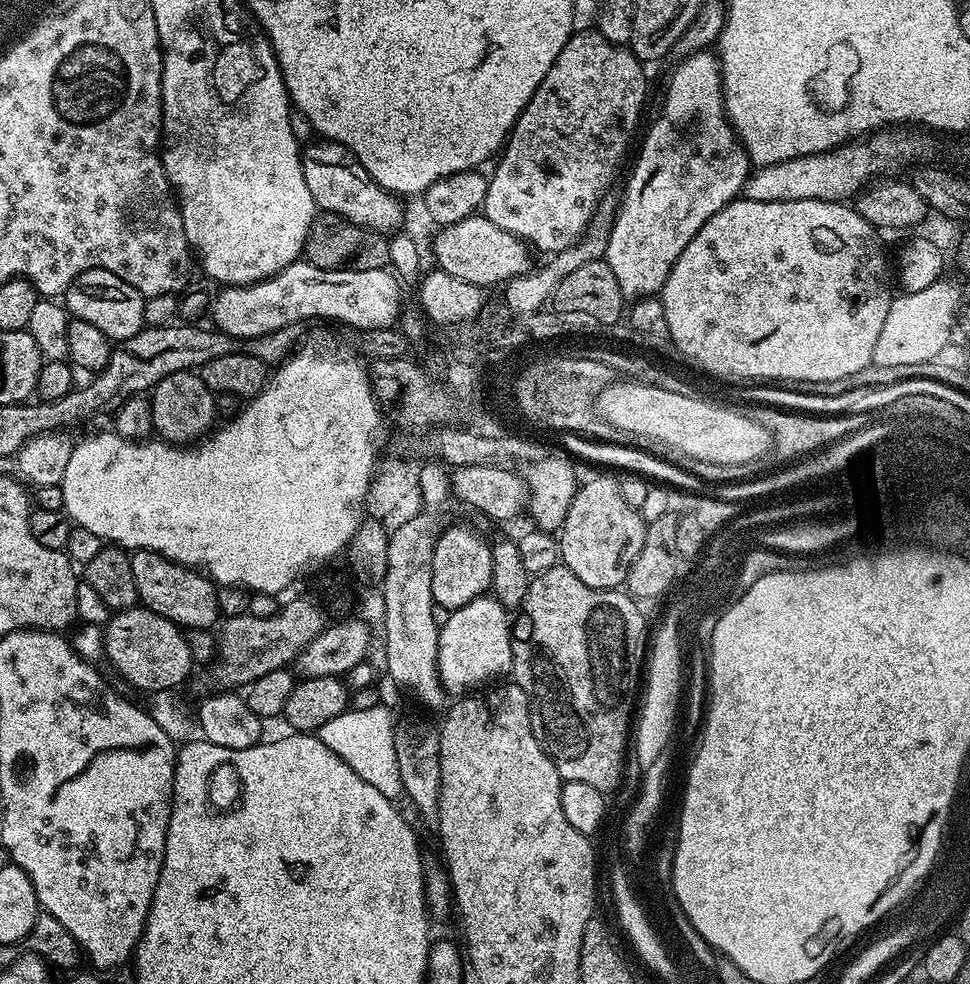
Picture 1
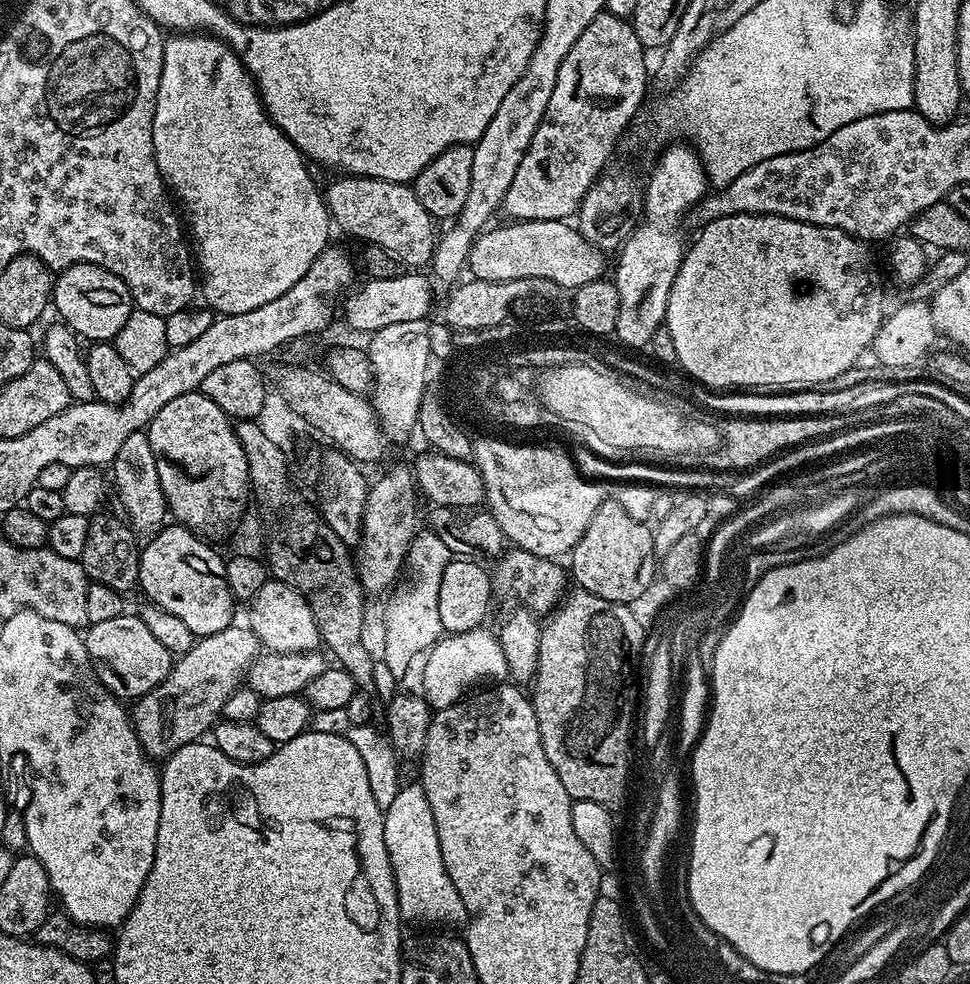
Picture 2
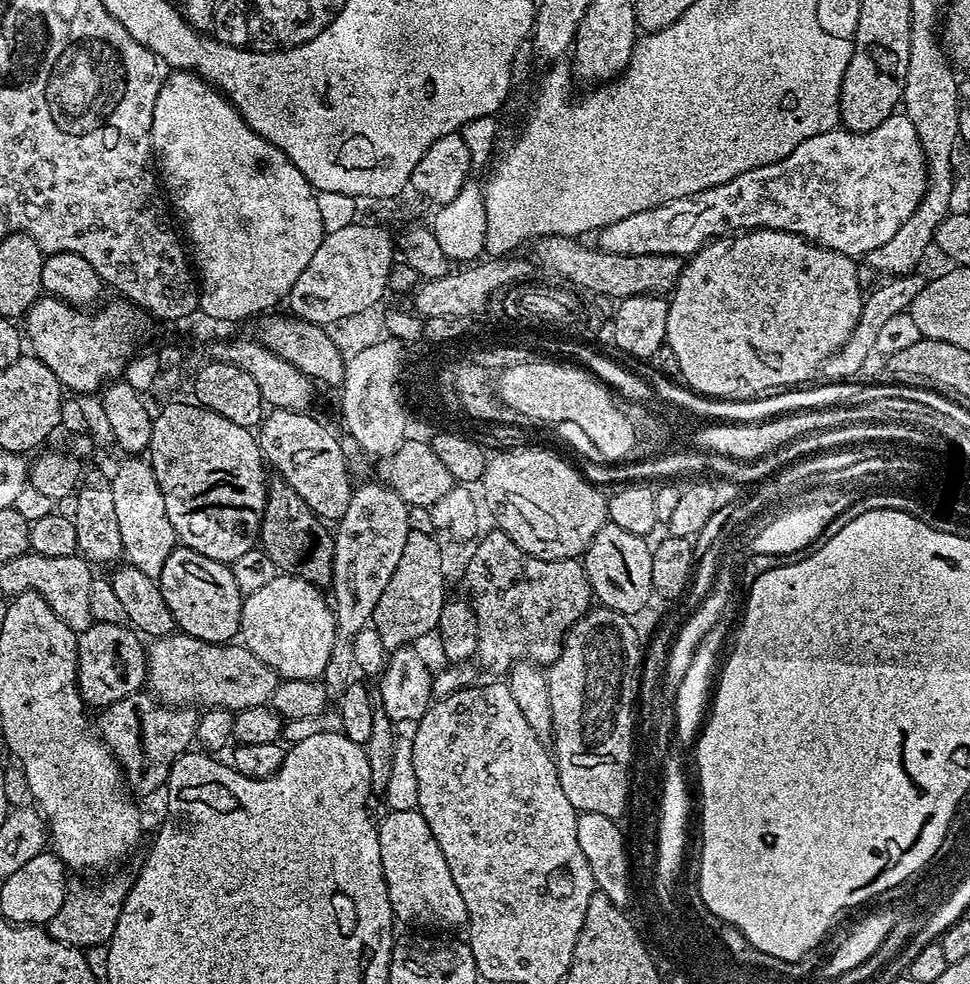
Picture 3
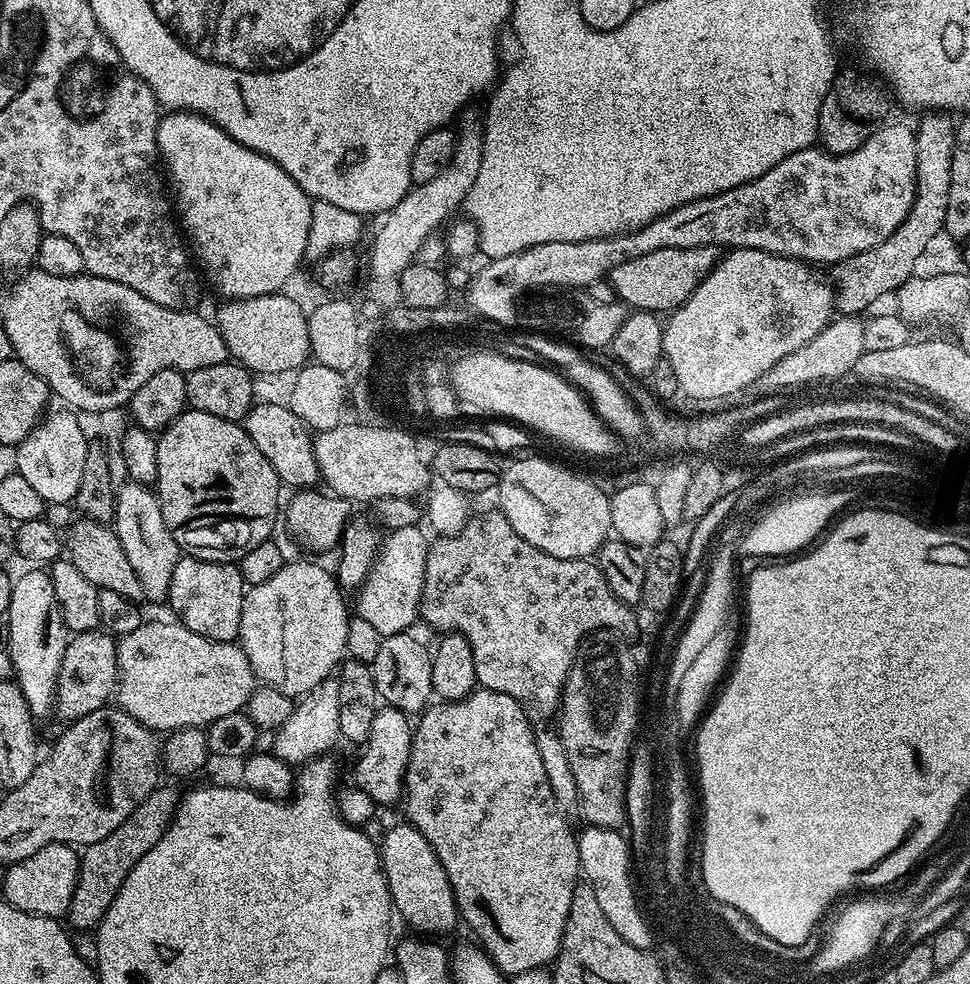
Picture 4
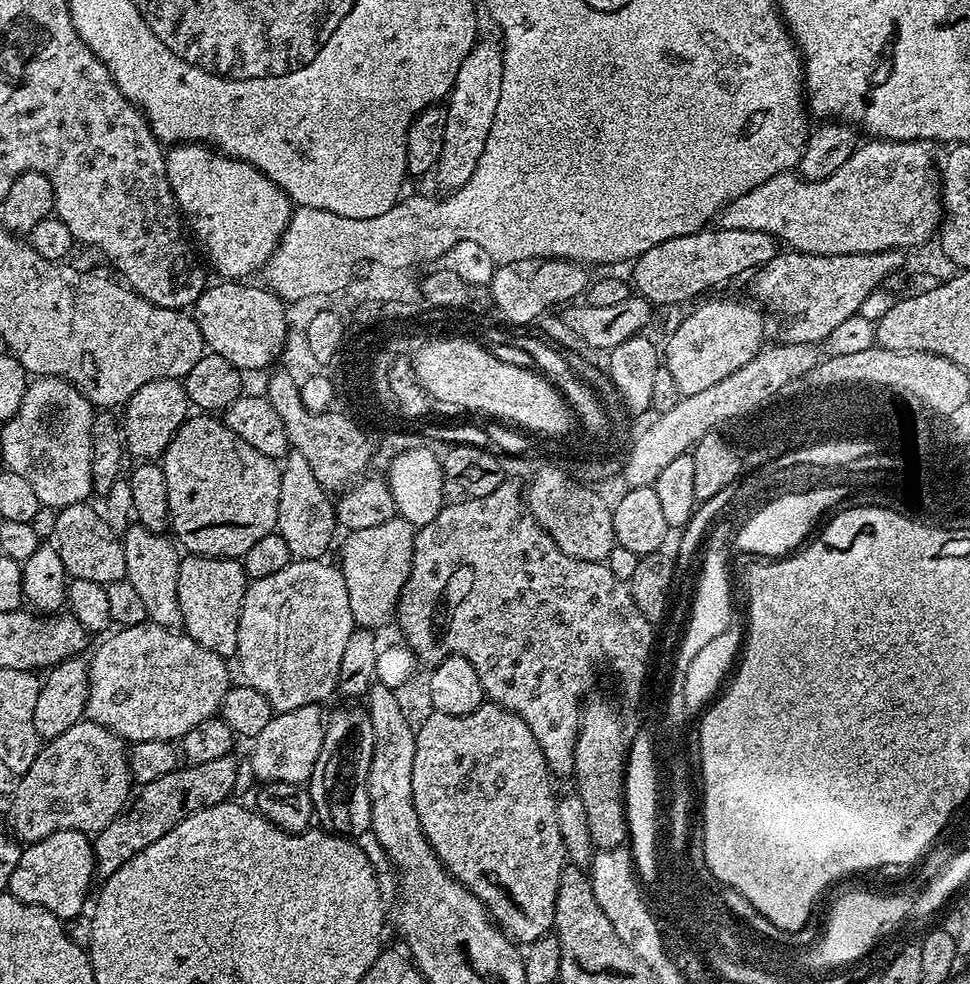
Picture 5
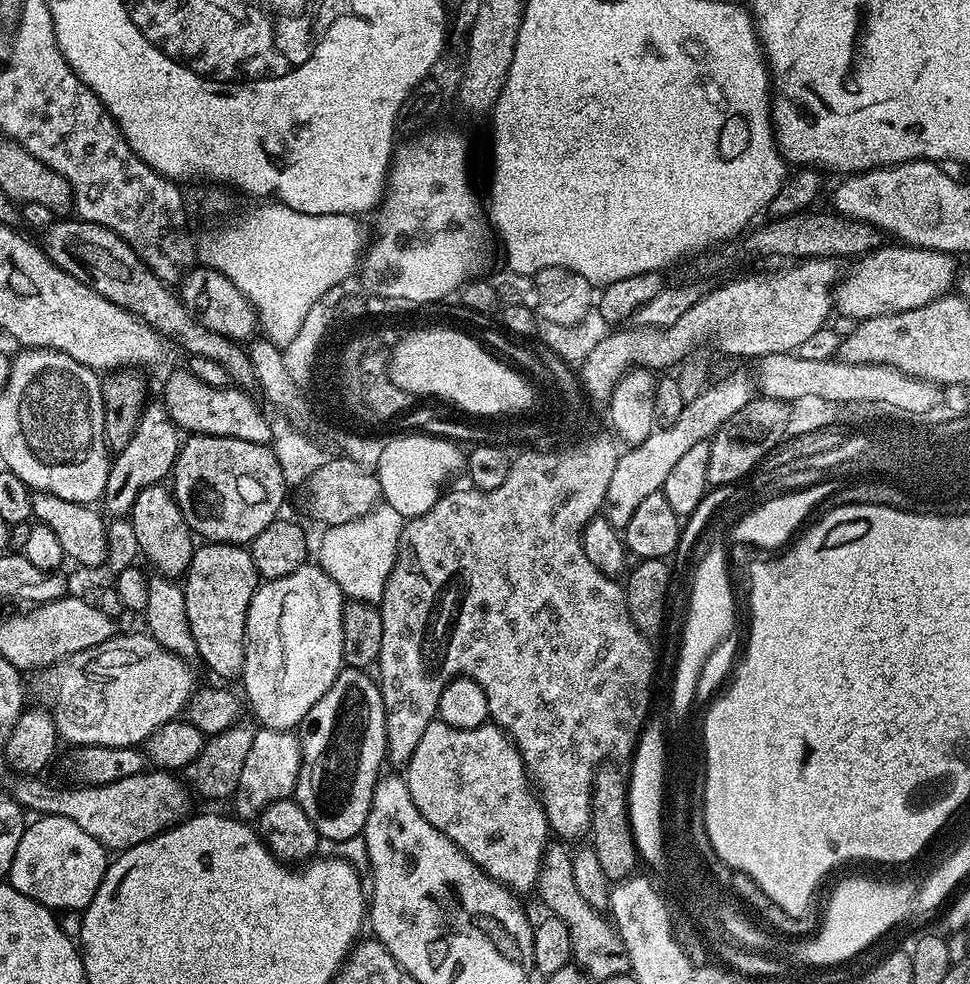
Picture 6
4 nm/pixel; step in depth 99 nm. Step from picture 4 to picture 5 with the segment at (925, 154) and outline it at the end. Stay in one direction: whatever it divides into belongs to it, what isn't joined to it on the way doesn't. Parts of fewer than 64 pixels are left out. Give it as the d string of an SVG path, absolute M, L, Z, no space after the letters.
M899 249L838 255L780 250L770 262L751 273L751 299L784 319L783 343L817 345L827 341L839 323L857 315L869 294L884 284L884 278L901 268L904 256Z

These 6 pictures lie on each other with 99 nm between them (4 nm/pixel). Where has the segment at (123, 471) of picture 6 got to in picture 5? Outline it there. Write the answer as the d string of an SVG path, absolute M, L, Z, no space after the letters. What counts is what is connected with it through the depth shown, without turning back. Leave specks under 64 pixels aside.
M162 378L140 386L124 405L123 412L122 431L125 436L125 449L131 457L136 457L134 459L148 462L163 455L180 425L187 420L190 405L180 380Z

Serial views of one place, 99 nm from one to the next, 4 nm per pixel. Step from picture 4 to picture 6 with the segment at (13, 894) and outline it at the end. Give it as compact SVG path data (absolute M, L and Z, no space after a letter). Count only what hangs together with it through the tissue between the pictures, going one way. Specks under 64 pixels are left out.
M43 816L29 823L22 834L22 842L18 842L18 850L14 850L14 862L6 877L7 883L14 890L26 894L26 898L34 898L42 906L53 910L60 908L77 908L83 910L98 894L98 886L102 886L102 878L110 863L110 852L97 842L90 834L70 818Z

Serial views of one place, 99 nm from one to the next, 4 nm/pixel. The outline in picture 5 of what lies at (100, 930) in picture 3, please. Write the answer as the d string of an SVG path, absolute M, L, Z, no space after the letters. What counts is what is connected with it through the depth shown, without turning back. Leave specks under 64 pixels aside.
M227 755L214 762L180 766L175 772L162 774L162 778L143 785L139 789L140 793L135 793L130 807L95 833L92 840L95 875L107 878L114 874L114 870L118 870L118 866L130 862L134 854L146 850L150 842L158 842L162 834L174 830L174 826L178 826L178 822L182 822L190 814L225 803L231 797L228 795L236 788L236 764L232 759L231 755Z

